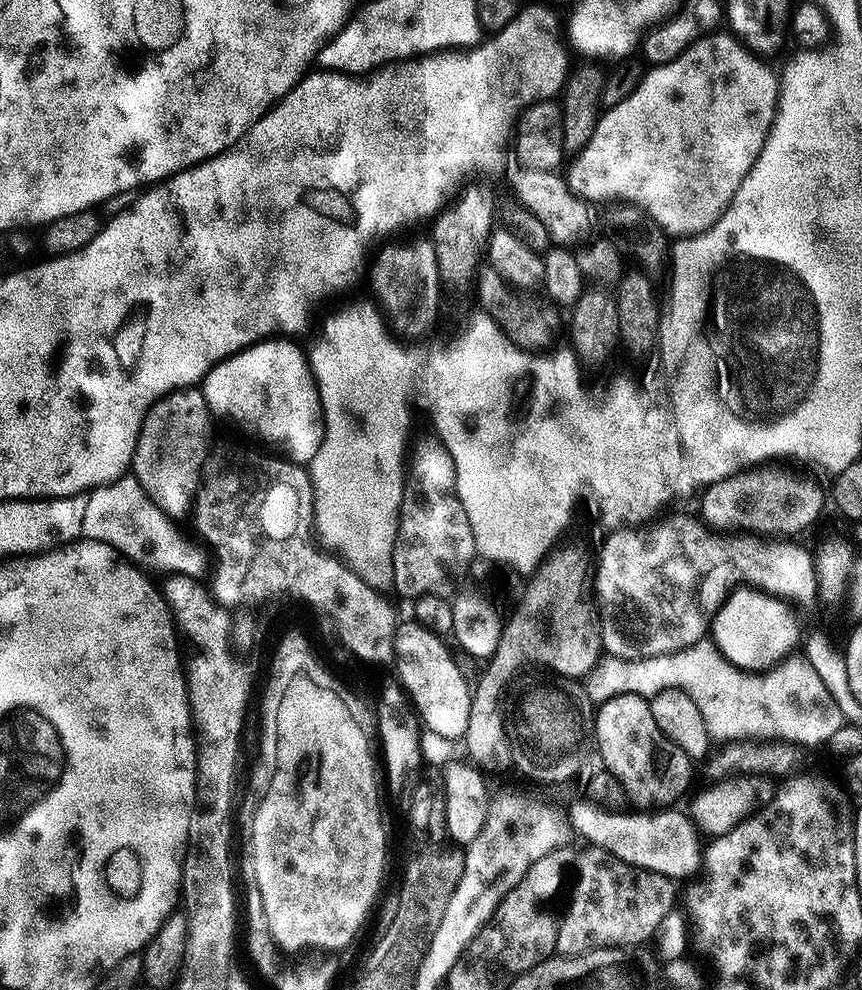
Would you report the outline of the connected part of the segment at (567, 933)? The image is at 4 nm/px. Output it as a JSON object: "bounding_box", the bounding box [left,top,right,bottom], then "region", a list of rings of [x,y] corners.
{"bounding_box":[556,846,678,956],"region":[[[585,846],[574,860],[576,885],[572,888],[572,901],[558,920],[556,952],[562,956],[580,956],[596,948],[630,948],[644,946],[655,937],[658,926],[666,914],[674,911],[678,888],[669,876],[624,862],[601,848]]]}

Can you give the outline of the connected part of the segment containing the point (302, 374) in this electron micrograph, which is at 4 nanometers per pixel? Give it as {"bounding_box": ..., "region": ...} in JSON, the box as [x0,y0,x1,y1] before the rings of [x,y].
{"bounding_box":[202,338,324,466],"region":[[[269,338],[234,353],[216,364],[202,381],[204,401],[209,413],[233,424],[248,436],[257,436],[276,444],[281,457],[308,466],[318,453],[324,434],[320,411],[320,394],[312,379],[311,369],[288,338]]]}

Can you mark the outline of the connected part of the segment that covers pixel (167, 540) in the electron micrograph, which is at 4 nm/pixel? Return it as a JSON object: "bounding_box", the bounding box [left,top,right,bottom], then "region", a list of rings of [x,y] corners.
{"bounding_box":[82,474,210,579],"region":[[[125,474],[114,483],[93,489],[87,497],[82,530],[85,539],[108,545],[148,572],[158,570],[163,574],[188,576],[192,579],[203,577],[202,574],[208,568],[208,556],[210,560],[209,551],[180,534],[172,525],[175,523],[145,494],[135,476]]]}

